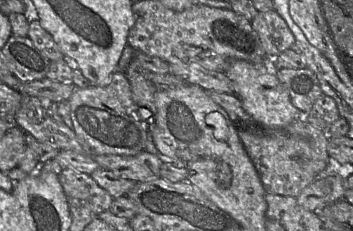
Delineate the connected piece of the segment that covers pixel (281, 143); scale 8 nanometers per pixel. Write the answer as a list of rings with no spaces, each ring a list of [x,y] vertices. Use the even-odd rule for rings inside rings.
[[[208,90],[207,94],[229,116],[267,193],[296,198],[316,178],[332,171],[327,149],[329,135],[313,126],[305,117],[299,118],[283,129],[274,130],[254,120],[245,111],[236,94],[214,90]]]

